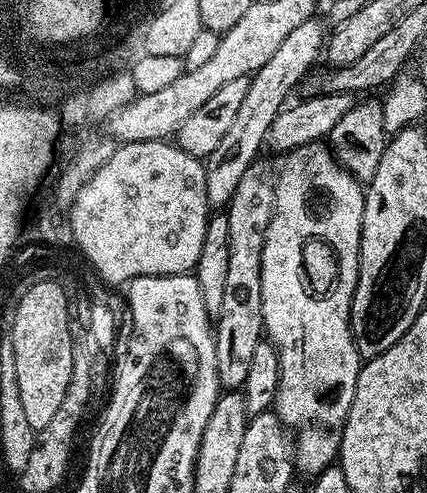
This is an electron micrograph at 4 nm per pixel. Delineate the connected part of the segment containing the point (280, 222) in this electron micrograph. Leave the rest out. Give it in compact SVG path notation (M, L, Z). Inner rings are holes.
M323 141L311 142L308 146L298 146L287 151L284 167L276 174L276 195L270 228L264 233L264 247L262 248L262 316L264 317L264 334L267 341L278 352L280 361L280 383L276 389L274 411L281 422L294 435L294 466L309 476L321 474L328 466L337 461L340 452L344 421L350 412L351 402L354 400L355 384L358 380L362 365L359 352L356 351L355 340L351 328L351 302L354 288L360 271L360 229L362 228L362 212L364 211L365 187L353 178L339 162L332 156L331 149Z

